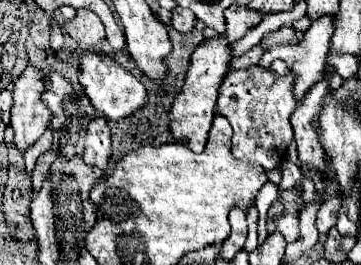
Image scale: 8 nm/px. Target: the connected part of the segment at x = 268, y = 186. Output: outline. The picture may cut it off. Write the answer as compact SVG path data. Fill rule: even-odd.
M268 181L258 192L255 199L255 205L259 213L258 219L258 242L263 244L269 232L267 232L268 210L271 204L276 200L278 195L278 187Z

